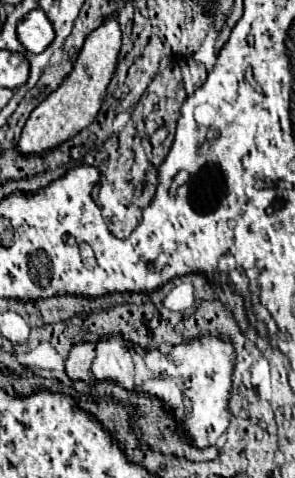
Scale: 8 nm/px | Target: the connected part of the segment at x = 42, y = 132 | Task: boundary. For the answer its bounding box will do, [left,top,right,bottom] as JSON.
[19,16,121,154]

